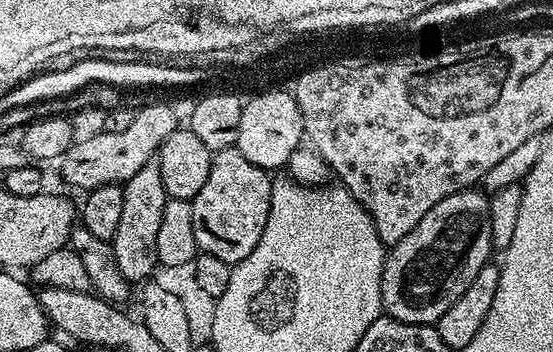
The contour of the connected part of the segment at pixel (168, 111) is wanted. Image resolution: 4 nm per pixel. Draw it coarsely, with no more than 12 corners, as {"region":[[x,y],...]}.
{"region":[[169,104],[138,109],[120,133],[76,139],[64,182],[122,185],[181,120]]}

